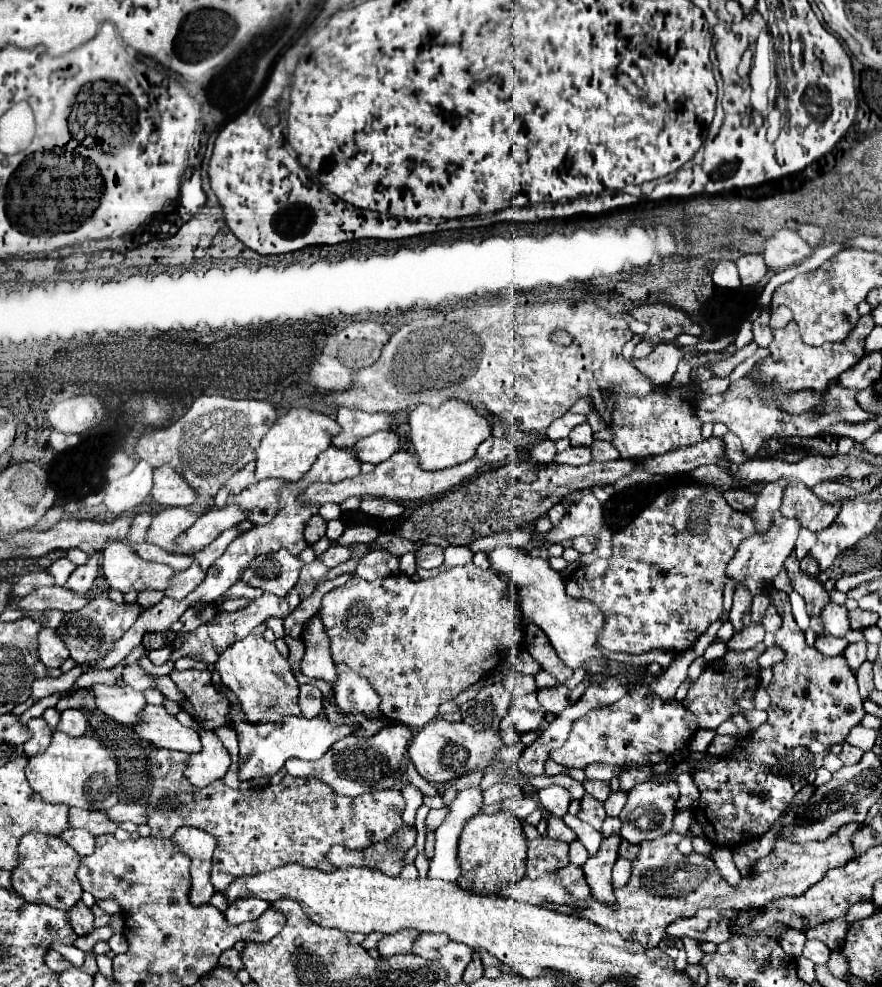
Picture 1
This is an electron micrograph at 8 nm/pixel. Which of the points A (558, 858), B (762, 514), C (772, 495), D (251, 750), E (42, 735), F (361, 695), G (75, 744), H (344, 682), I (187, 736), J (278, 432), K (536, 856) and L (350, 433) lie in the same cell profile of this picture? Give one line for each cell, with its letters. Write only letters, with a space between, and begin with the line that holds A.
A K
B C
D
E
F H
G
I
J
L

